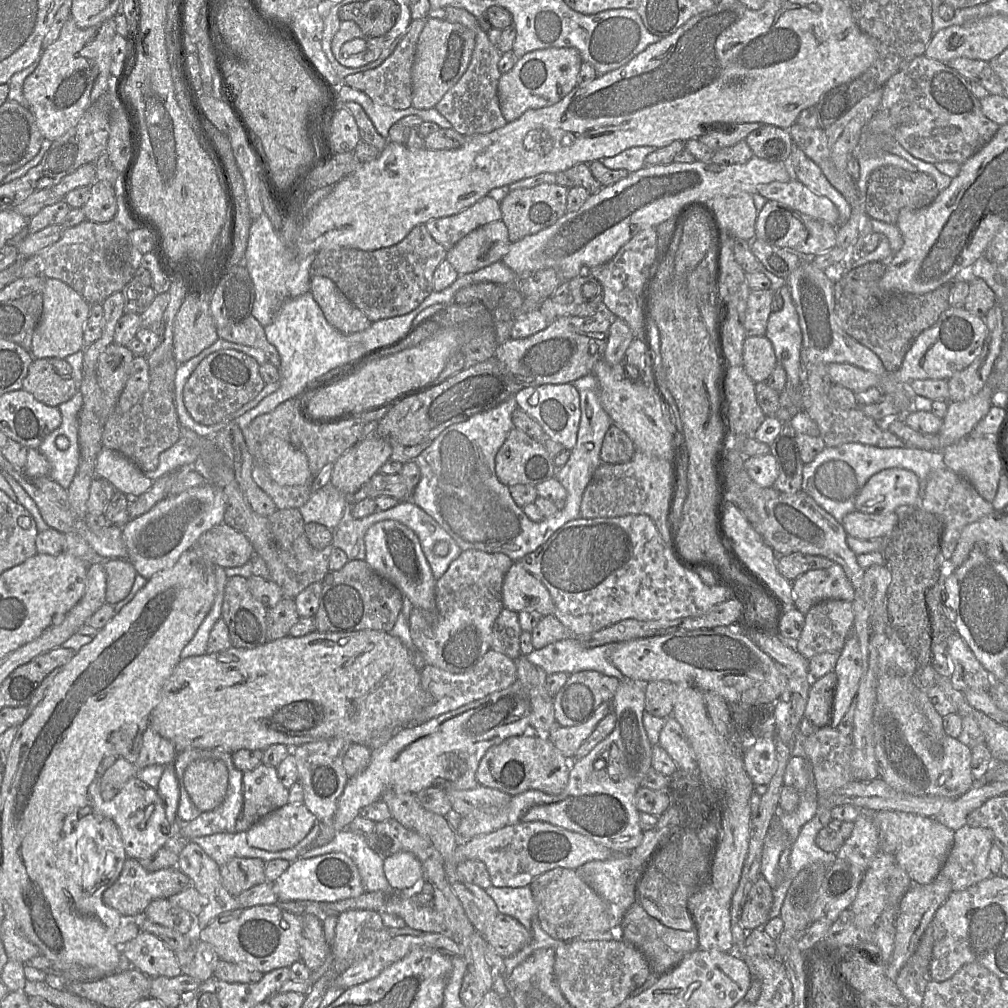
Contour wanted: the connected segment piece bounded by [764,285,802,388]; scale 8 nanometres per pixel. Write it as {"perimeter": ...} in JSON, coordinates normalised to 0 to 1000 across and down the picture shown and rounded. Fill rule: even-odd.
{"perimeter":[[[778,283],[772,288],[778,298],[777,306],[774,309],[764,311],[759,332],[767,342],[771,361],[775,361],[781,372],[779,385],[790,385],[795,379],[795,345],[796,328],[793,323],[793,315],[787,301],[783,285]]]}

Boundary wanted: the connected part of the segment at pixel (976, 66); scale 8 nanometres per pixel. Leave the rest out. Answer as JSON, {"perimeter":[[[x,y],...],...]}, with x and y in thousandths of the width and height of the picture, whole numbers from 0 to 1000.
{"perimeter":[[[951,57],[938,62],[938,63],[961,81],[975,85],[982,93],[995,94],[993,79],[979,61]]]}

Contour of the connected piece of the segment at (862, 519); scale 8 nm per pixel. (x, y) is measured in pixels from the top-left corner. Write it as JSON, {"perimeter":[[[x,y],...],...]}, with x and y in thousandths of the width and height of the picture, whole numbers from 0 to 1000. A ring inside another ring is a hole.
{"perimeter":[[[849,506],[841,509],[834,517],[834,521],[840,531],[863,536],[882,531],[891,519],[891,515],[892,512],[889,508],[860,510]]]}

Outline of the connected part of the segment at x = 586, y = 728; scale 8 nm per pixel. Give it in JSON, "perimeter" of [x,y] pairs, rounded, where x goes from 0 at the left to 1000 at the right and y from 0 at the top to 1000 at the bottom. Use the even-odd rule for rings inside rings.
{"perimeter":[[[600,695],[578,718],[571,720],[552,719],[543,729],[544,734],[563,753],[567,753],[576,738],[586,729],[592,718],[608,705],[608,698]]]}

